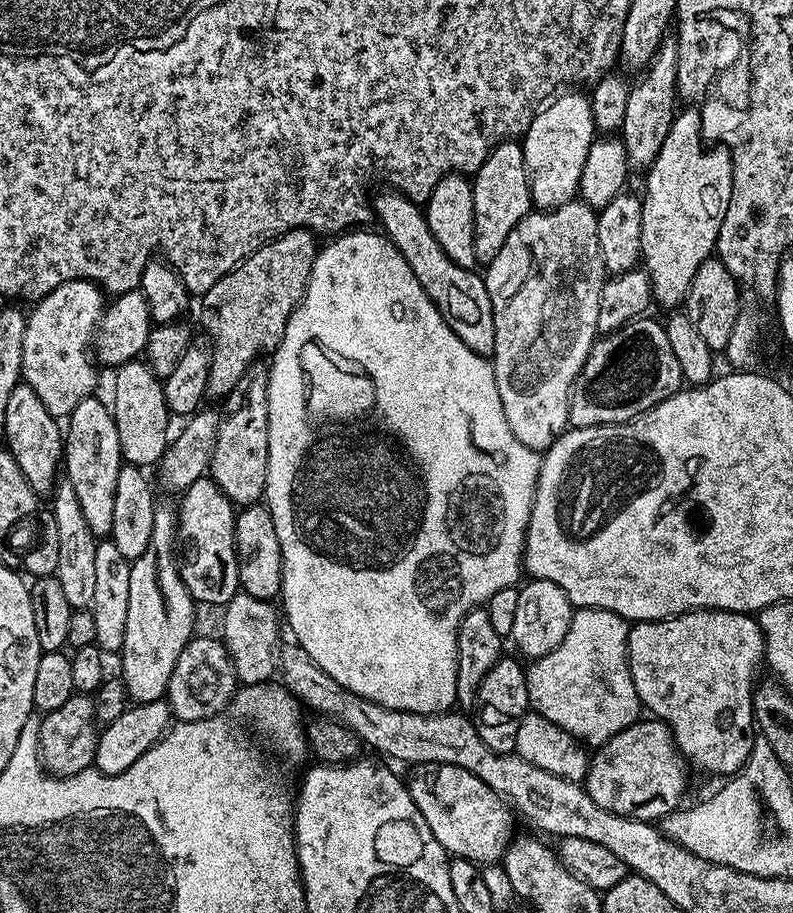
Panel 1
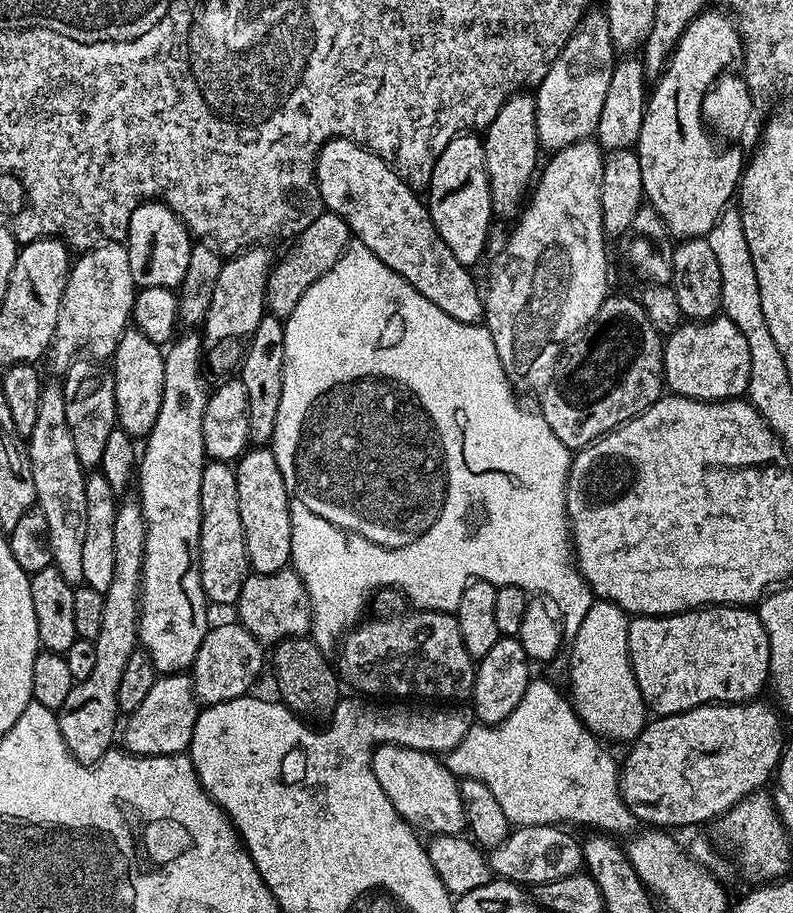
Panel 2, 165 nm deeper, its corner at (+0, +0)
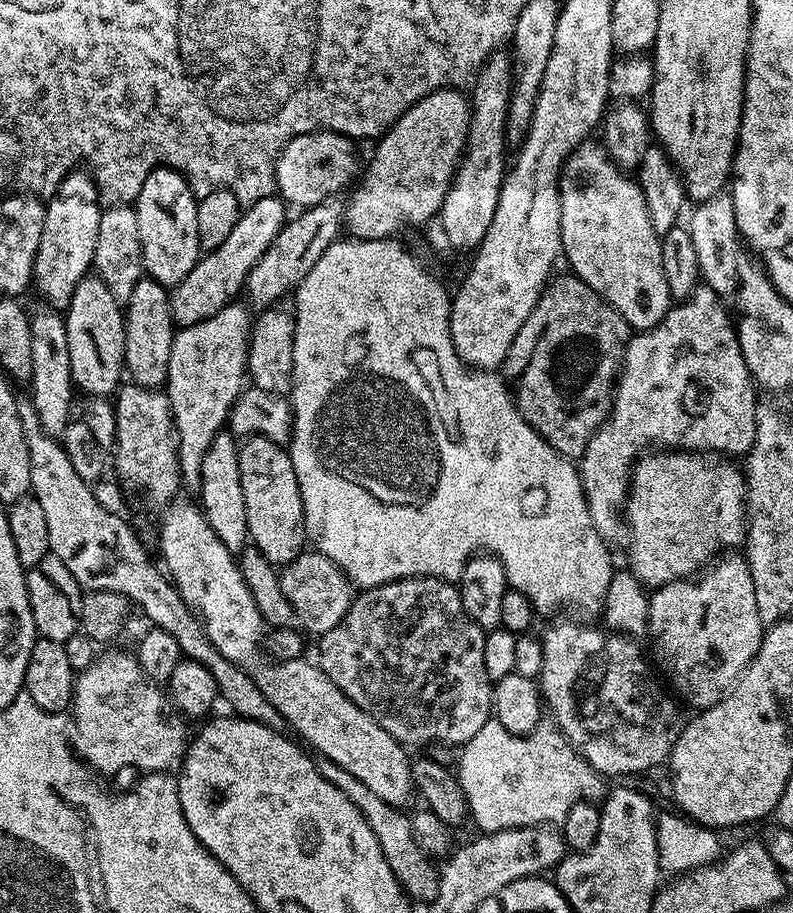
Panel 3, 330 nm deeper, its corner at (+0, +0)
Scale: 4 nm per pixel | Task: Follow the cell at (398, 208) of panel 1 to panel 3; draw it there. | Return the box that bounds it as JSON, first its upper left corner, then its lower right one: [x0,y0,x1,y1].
[276,130,356,210]

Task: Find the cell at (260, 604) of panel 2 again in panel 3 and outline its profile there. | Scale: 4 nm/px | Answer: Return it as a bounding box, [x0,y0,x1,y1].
[280,550,354,634]

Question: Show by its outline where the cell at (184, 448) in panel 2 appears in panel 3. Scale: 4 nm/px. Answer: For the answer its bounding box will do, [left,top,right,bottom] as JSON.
[166,302,250,489]

